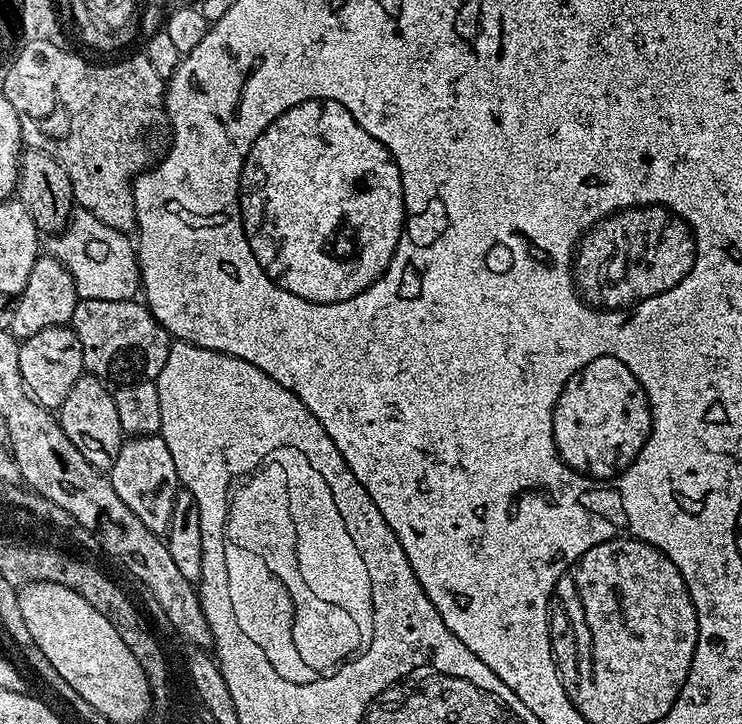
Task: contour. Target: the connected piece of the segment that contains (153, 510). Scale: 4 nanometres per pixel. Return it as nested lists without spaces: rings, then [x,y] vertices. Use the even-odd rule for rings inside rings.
[[[133,436],[121,443],[118,454],[110,466],[110,479],[118,498],[142,518],[151,532],[167,533],[170,514],[174,510],[174,498],[178,491],[176,467],[163,436]]]

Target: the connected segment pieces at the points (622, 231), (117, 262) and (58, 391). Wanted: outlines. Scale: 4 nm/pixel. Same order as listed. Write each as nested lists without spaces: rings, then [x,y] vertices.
[[[641,206],[639,208],[625,208],[623,212],[614,212],[610,216],[605,216],[603,220],[593,224],[587,232],[580,238],[580,243],[576,245],[574,253],[574,263],[572,266],[572,279],[576,281],[576,291],[588,296],[588,300],[596,300],[596,304],[628,304],[628,300],[636,300],[636,296],[657,296],[682,282],[686,274],[696,261],[696,239],[692,236],[692,229],[689,228],[679,214],[672,212],[668,208],[659,206]]]
[[[83,210],[72,213],[72,219],[63,232],[51,237],[50,255],[74,278],[76,294],[80,300],[105,300],[118,302],[131,300],[141,291],[140,262],[136,259],[133,241],[106,222],[98,222],[94,214]]]
[[[63,324],[38,330],[38,334],[23,340],[18,354],[18,366],[24,379],[24,386],[32,399],[49,410],[60,409],[62,402],[66,402],[66,394],[70,394],[74,382],[86,372],[82,344],[78,342],[76,331]]]

